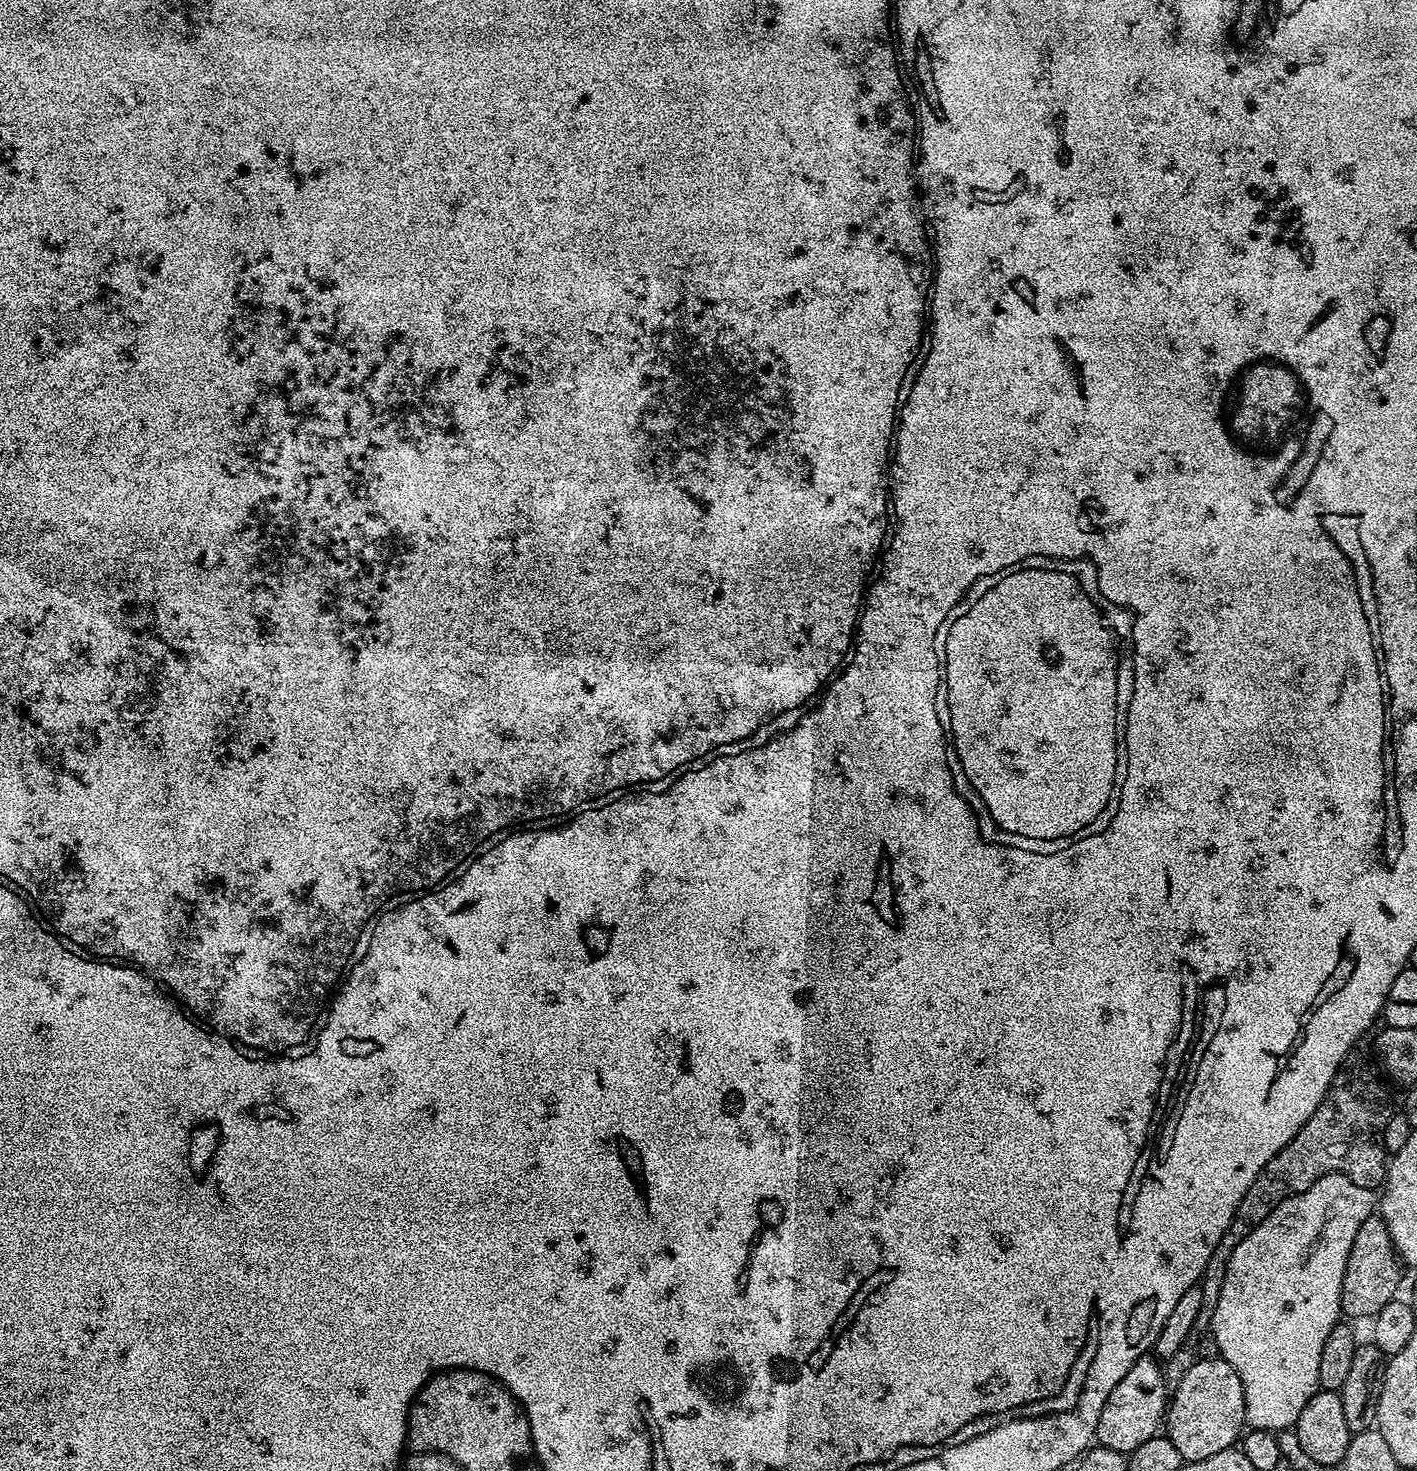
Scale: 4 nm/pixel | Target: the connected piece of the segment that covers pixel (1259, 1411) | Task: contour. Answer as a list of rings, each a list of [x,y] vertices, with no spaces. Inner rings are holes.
[[[1337,1172],[1326,1174],[1318,1178],[1307,1188],[1305,1192],[1299,1192],[1293,1196],[1285,1196],[1280,1205],[1266,1218],[1256,1221],[1254,1230],[1234,1246],[1234,1250],[1228,1259],[1226,1266],[1226,1278],[1222,1282],[1222,1294],[1218,1298],[1218,1306],[1214,1310],[1214,1318],[1210,1325],[1210,1331],[1218,1342],[1220,1356],[1234,1366],[1238,1378],[1242,1378],[1242,1390],[1244,1391],[1244,1418],[1249,1429],[1286,1430],[1295,1425],[1298,1414],[1302,1414],[1302,1406],[1310,1402],[1310,1398],[1320,1388],[1318,1376],[1318,1364],[1321,1361],[1322,1348],[1330,1330],[1341,1319],[1340,1299],[1342,1298],[1342,1278],[1346,1274],[1346,1258],[1350,1258],[1350,1246],[1354,1246],[1354,1238],[1358,1235],[1358,1226],[1366,1222],[1366,1218],[1374,1212],[1373,1189],[1358,1186],[1348,1176]]]

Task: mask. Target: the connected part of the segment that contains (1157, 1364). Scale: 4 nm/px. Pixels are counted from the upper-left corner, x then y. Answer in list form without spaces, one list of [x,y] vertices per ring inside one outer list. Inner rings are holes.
[[[1148,1354],[1140,1356],[1138,1362],[1126,1370],[1126,1378],[1110,1390],[1110,1398],[1106,1398],[1102,1414],[1098,1414],[1095,1439],[1099,1447],[1125,1454],[1138,1450],[1142,1442],[1150,1442],[1150,1438],[1161,1431],[1169,1403],[1170,1389],[1164,1380],[1161,1361]]]

